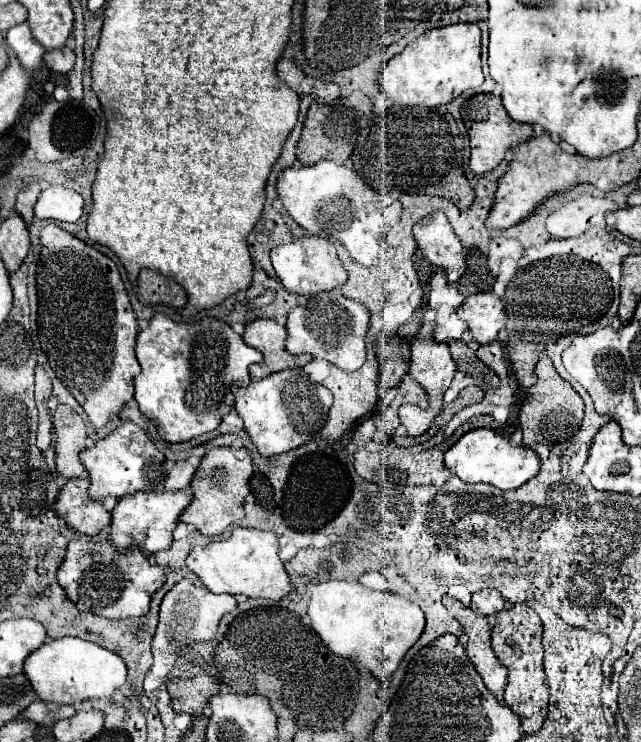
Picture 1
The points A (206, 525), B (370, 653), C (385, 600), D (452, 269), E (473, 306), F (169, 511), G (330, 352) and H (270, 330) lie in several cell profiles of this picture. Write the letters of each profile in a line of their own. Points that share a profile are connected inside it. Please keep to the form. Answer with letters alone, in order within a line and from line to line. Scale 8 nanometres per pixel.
A
B C
D
E
F
G
H

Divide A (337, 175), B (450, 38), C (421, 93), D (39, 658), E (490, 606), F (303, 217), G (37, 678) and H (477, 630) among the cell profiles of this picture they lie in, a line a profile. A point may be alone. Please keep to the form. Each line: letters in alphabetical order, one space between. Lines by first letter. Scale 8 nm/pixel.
A F
B C
D G
E
H

